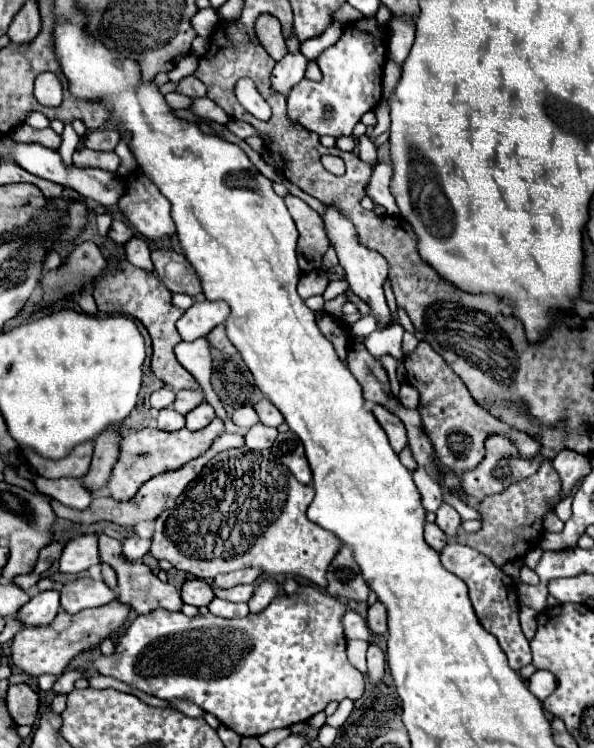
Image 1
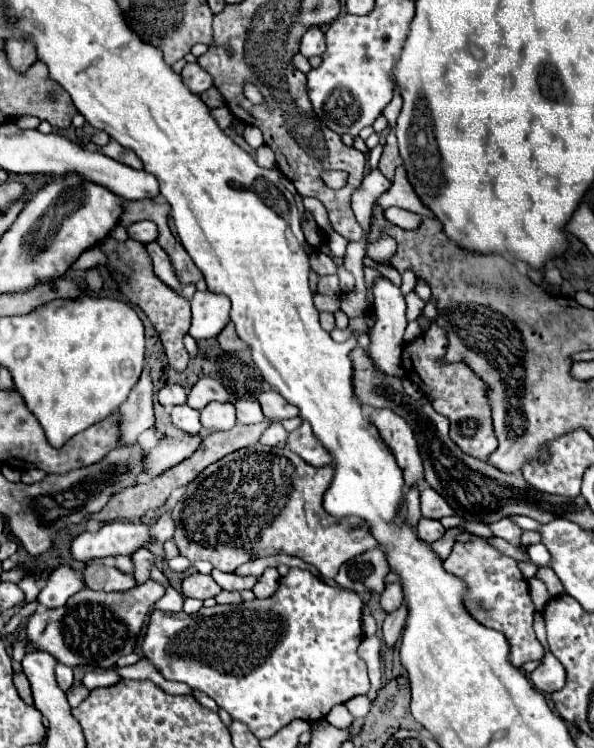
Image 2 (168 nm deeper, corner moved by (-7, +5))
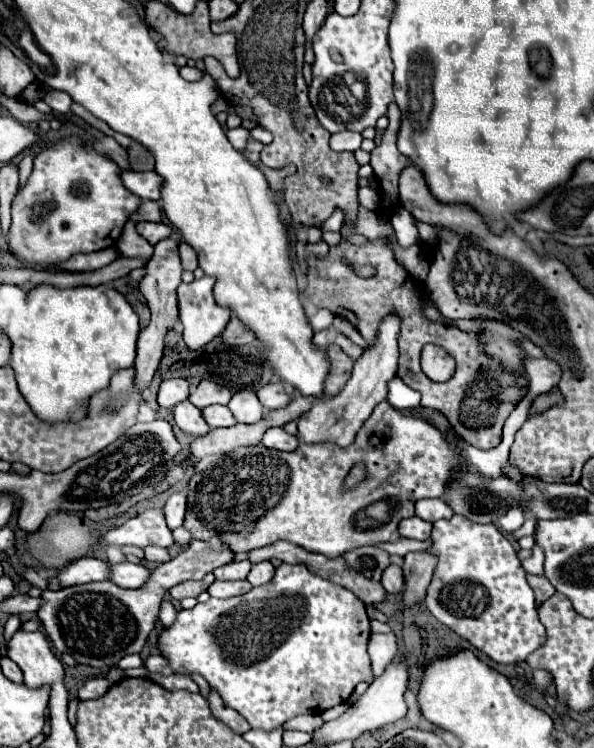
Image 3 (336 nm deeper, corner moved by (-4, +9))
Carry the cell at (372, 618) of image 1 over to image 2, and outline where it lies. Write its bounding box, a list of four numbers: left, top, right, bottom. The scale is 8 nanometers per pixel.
[380,581,404,613]

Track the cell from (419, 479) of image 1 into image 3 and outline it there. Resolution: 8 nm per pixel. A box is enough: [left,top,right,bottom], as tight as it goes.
[415,499,453,523]

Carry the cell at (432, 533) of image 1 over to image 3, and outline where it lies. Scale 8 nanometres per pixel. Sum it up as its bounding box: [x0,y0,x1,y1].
[399,515,431,541]

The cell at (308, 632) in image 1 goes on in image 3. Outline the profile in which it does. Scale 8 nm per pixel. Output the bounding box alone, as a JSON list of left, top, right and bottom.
[157,563,371,731]

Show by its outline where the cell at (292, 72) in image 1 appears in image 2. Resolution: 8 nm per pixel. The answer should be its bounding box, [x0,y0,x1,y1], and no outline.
[300,27,326,59]

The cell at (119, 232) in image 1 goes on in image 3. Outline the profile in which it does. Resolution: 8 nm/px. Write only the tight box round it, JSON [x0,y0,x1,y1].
[137,221,171,245]

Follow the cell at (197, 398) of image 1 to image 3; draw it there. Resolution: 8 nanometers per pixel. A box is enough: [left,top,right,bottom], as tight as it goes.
[189,379,231,409]

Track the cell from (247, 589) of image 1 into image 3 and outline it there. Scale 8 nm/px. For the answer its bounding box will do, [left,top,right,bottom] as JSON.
[213,559,251,581]

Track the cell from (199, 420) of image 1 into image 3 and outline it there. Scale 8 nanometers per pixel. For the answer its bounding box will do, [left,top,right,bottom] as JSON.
[203,405,235,427]

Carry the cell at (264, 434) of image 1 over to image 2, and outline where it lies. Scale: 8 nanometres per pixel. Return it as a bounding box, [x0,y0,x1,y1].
[260,421,288,447]

